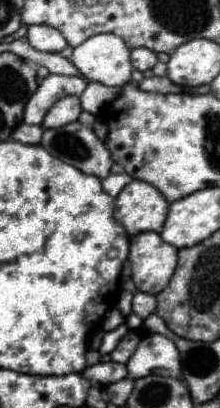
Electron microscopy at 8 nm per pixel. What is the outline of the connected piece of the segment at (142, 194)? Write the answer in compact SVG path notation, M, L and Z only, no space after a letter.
M131 180L115 200L115 218L129 236L141 232L161 232L167 218L167 200L157 188L143 180Z

